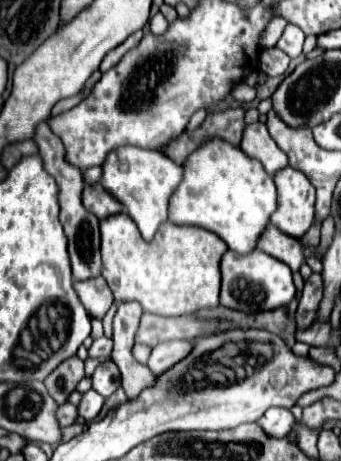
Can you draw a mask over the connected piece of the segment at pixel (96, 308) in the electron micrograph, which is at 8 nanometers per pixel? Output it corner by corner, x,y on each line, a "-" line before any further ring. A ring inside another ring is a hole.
96,278
96,280
86,280
86,282
74,282
74,288
76,288
86,312
92,318
102,320
114,302
114,296
112,296
106,280

